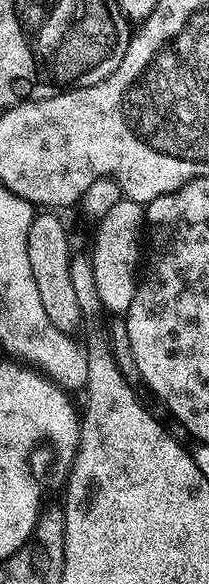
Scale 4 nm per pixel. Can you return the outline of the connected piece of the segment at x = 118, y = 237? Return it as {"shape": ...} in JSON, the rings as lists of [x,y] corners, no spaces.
{"shape":[[[123,198],[106,215],[101,216],[98,236],[92,246],[94,272],[96,273],[96,289],[100,293],[103,308],[110,313],[125,313],[132,305],[132,297],[138,288],[136,276],[140,271],[140,247],[138,242],[144,239],[144,207]]]}

